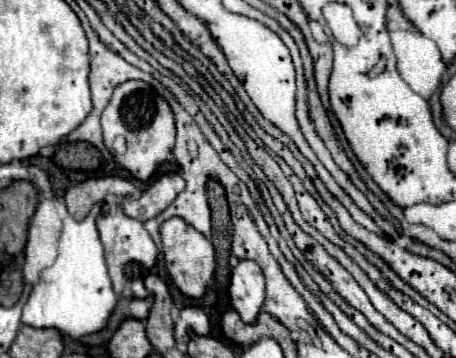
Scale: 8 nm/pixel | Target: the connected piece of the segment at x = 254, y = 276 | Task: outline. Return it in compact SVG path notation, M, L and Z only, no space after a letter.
M240 261L230 273L230 303L244 323L256 323L266 299L266 279L254 261Z

